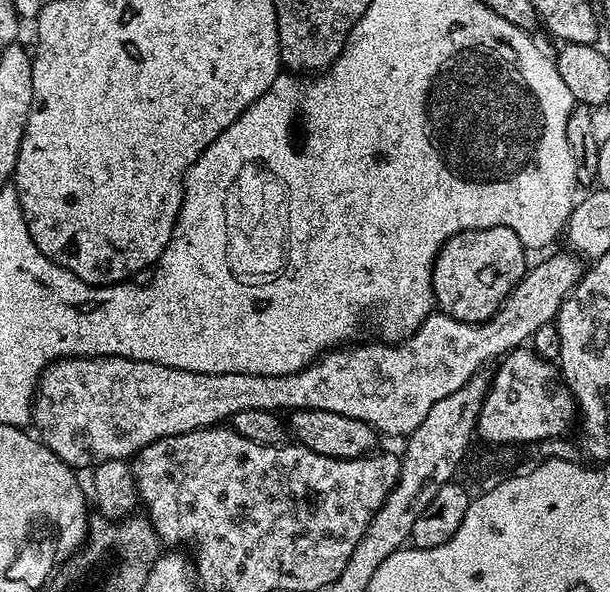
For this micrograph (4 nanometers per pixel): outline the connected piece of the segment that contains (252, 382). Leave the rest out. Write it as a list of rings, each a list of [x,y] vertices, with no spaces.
[[[563,249],[559,255],[548,256],[543,263],[538,263],[535,267],[533,264],[526,274],[522,276],[522,280],[514,287],[513,293],[502,303],[500,310],[487,323],[462,323],[459,319],[454,319],[448,314],[432,313],[407,339],[401,340],[397,345],[390,341],[377,341],[378,343],[355,342],[353,345],[343,345],[333,351],[327,351],[325,355],[315,358],[314,362],[309,363],[303,371],[297,371],[291,375],[253,375],[252,373],[220,373],[219,375],[213,375],[212,373],[192,373],[184,369],[172,369],[168,365],[160,365],[152,361],[136,361],[135,359],[125,359],[115,355],[88,355],[85,357],[60,359],[51,363],[43,371],[42,378],[38,381],[38,389],[34,396],[32,423],[35,428],[38,426],[42,430],[40,438],[46,447],[52,449],[52,453],[56,453],[56,457],[60,457],[60,461],[64,461],[68,466],[75,469],[81,469],[81,467],[93,469],[99,467],[104,461],[112,461],[113,459],[129,460],[137,455],[139,451],[143,451],[148,445],[160,441],[164,437],[179,435],[180,433],[192,433],[201,427],[225,424],[227,421],[233,420],[236,413],[244,413],[244,409],[260,409],[261,411],[273,411],[275,413],[282,413],[282,410],[286,410],[286,413],[293,413],[296,411],[307,411],[308,409],[328,409],[328,413],[344,413],[344,417],[356,417],[383,436],[402,435],[401,437],[408,437],[424,421],[424,417],[428,417],[428,411],[432,409],[432,405],[436,401],[444,401],[444,397],[448,397],[450,393],[456,393],[456,389],[460,389],[472,376],[479,374],[485,368],[482,367],[485,363],[492,362],[491,364],[493,364],[495,361],[509,355],[514,348],[521,347],[527,341],[533,340],[536,329],[540,329],[540,325],[548,325],[555,322],[563,301],[570,296],[572,289],[583,277],[584,266],[582,267],[581,262],[583,263],[583,260],[577,254]]]

